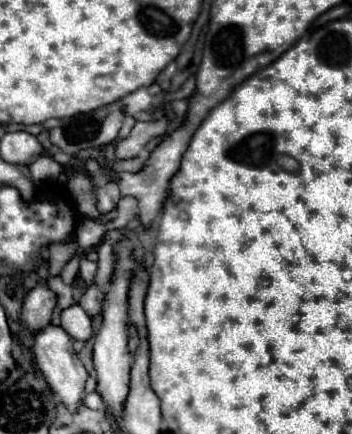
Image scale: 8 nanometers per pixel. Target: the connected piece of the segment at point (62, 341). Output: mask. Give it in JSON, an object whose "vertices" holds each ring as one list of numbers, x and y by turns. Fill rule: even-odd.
{"vertices":[[48,323,44,329,40,329,40,331,34,333,30,351,34,355,34,361,36,361,38,369,44,373,44,379,52,387,52,391,60,397,60,401,70,411,76,411,78,405,80,405,80,401,82,401,82,397,84,397,84,383,88,379,88,373,86,373,82,361,76,357,74,349,72,349,70,335,62,327]]}

